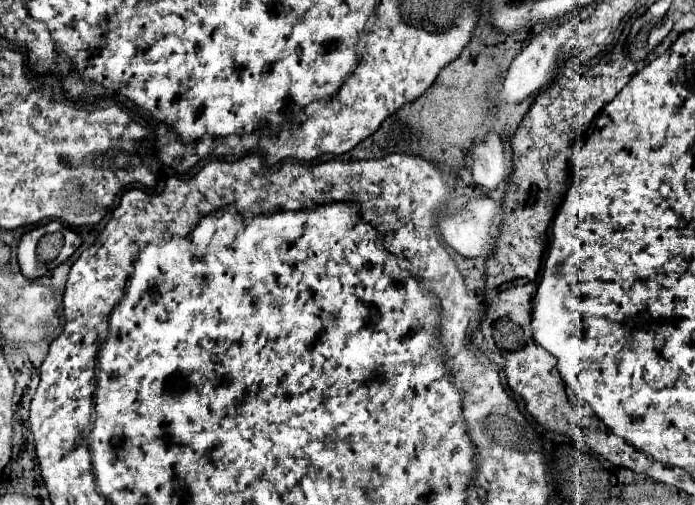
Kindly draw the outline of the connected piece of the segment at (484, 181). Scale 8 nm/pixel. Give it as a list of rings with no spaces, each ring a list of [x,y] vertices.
[[[486,134],[486,138],[474,146],[474,182],[488,194],[494,194],[502,186],[506,186],[510,172],[512,164],[504,156],[500,136]]]

